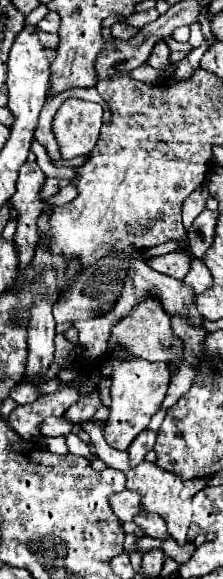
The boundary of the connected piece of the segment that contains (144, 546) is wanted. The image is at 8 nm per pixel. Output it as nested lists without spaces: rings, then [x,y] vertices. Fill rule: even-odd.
[[[148,536],[138,538],[135,546],[135,550],[142,552],[145,554],[147,551],[153,548],[160,548],[163,540],[153,539]]]

